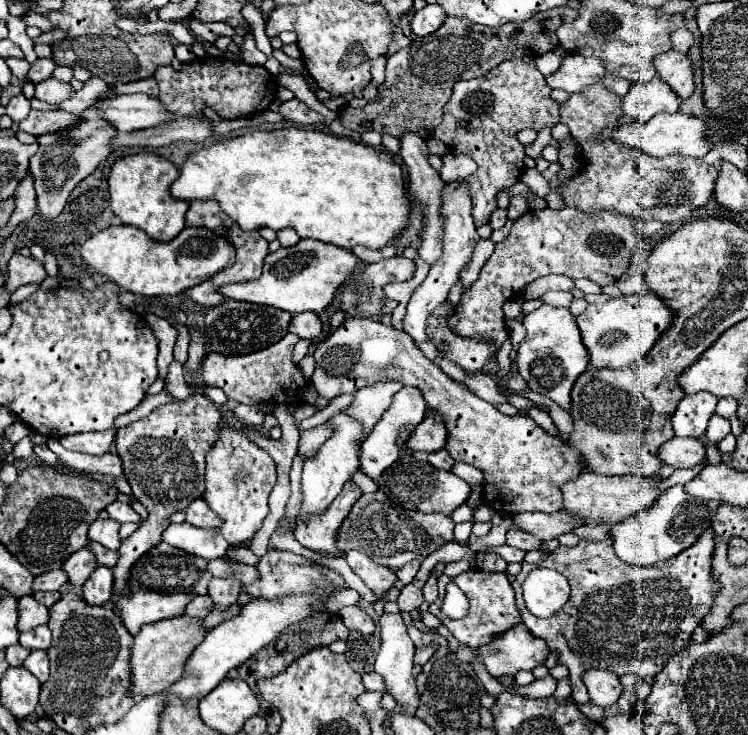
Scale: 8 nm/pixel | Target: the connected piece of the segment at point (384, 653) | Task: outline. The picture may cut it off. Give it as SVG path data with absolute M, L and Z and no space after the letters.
M383 614L379 618L379 634L381 634L381 650L375 660L375 672L383 678L385 682L385 692L395 698L397 704L403 706L403 714L415 716L419 708L419 694L415 688L415 678L413 678L413 652L415 646L407 634L407 626L401 618L401 614Z

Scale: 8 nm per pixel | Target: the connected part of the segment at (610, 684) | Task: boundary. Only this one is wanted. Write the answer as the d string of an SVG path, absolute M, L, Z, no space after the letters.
M587 670L583 674L583 682L589 690L591 704L597 704L601 708L615 704L623 692L619 678L613 676L613 672L609 670Z

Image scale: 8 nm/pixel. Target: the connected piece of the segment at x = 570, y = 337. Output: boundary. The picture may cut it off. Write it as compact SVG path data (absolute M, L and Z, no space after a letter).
M543 304L539 310L527 314L523 318L523 324L527 328L527 336L519 344L519 356L517 356L521 378L527 382L527 386L533 392L551 398L565 412L569 412L571 386L575 384L579 374L583 374L585 368L589 366L589 352L581 342L581 334L575 318L567 308L555 308Z

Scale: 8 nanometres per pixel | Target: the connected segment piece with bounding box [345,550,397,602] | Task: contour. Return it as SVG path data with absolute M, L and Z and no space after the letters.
M357 550L353 552L347 552L345 554L345 560L347 564L351 566L351 570L365 582L365 586L369 590L373 590L373 594L377 596L377 602L385 598L385 594L395 586L397 582L397 574L391 572L389 568L385 566L379 566L379 564L373 564L373 560Z

